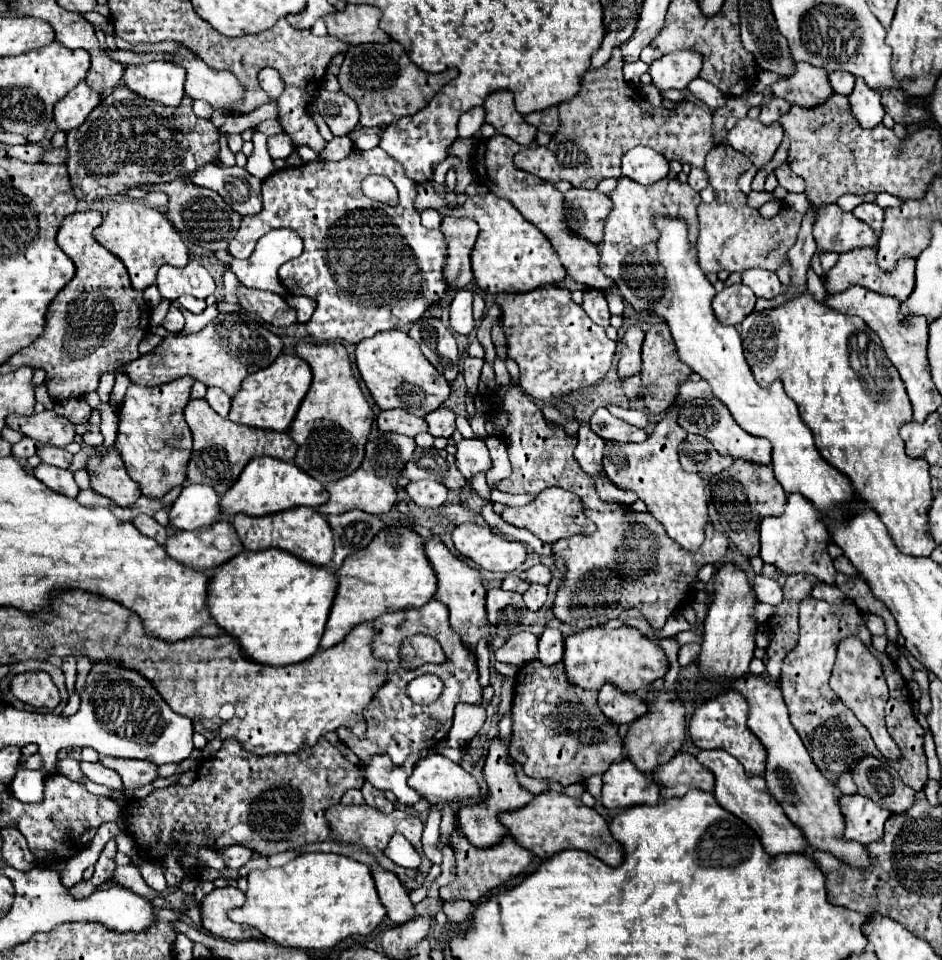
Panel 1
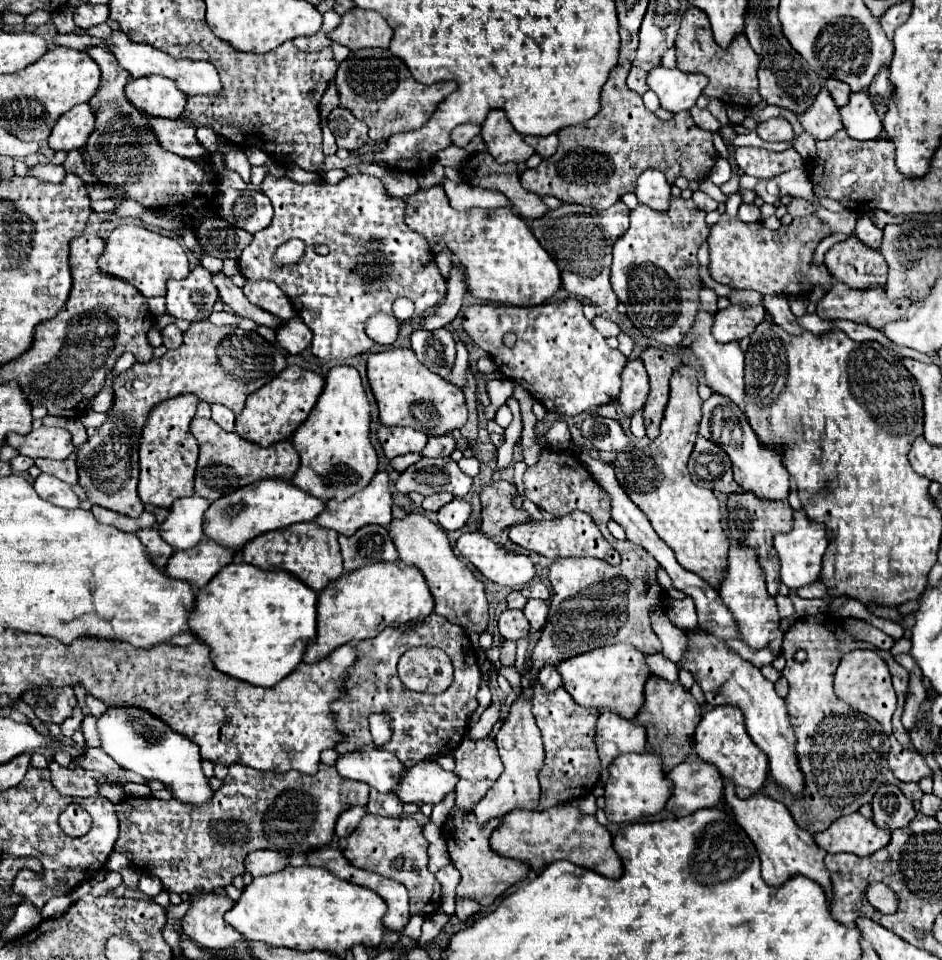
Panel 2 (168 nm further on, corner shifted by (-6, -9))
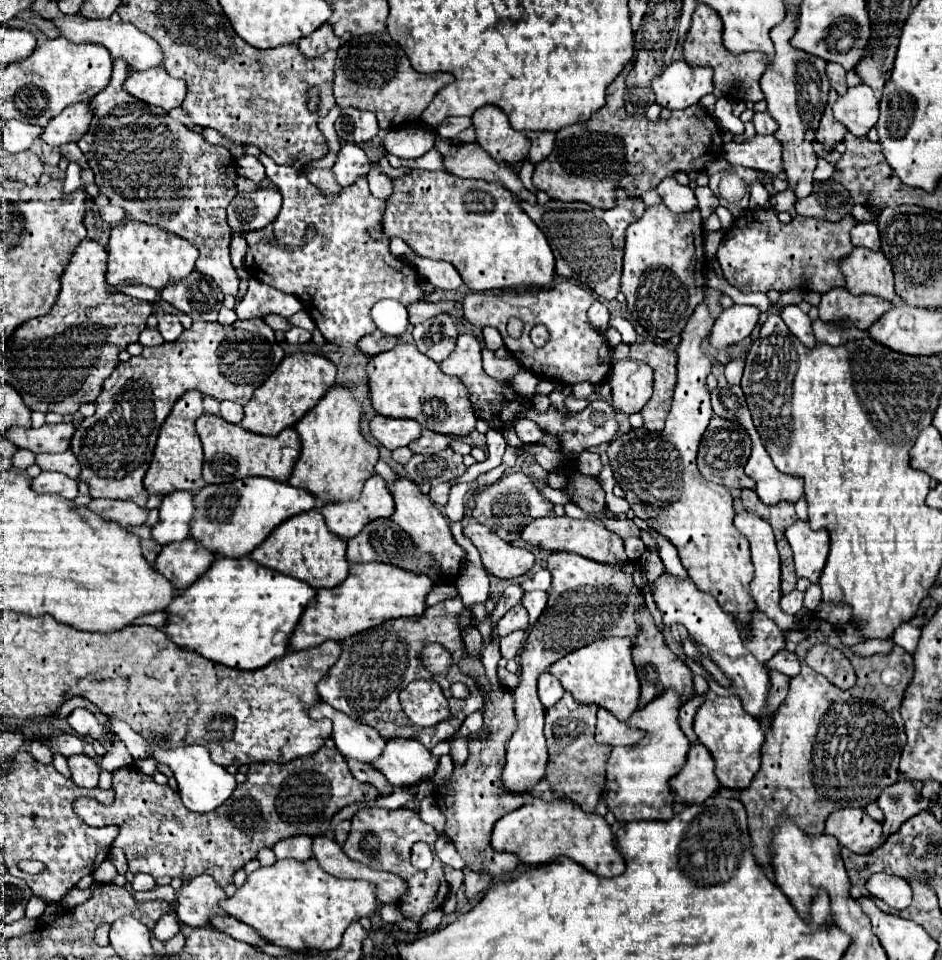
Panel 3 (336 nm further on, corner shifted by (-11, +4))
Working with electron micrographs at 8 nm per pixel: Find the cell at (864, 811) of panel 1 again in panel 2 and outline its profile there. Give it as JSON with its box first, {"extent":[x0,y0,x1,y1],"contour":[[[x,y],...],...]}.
{"extent":[814,812,890,856],"contour":[[[860,812],[838,818],[828,830],[814,836],[816,844],[826,852],[850,852],[856,856],[872,856],[890,842],[890,830],[878,830],[872,820]]]}

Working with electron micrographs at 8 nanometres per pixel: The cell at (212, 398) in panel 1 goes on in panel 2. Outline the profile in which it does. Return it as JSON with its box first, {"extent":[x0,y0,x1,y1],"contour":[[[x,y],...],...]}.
{"extent":[212,404,234,432],"contour":[[[214,404],[212,406],[212,420],[224,428],[226,432],[232,432],[234,430],[234,412],[222,404]]]}

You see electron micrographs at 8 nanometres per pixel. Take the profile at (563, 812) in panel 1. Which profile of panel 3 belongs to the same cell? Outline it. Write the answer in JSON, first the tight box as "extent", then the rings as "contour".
{"extent":[491,797,625,877],"contour":[[[533,797],[517,811],[501,817],[501,821],[497,821],[493,827],[491,847],[519,855],[525,865],[539,865],[565,855],[601,877],[615,877],[625,871],[625,859],[615,845],[615,835],[605,817],[597,813],[585,813],[579,805],[567,799],[555,799],[547,803]]]}

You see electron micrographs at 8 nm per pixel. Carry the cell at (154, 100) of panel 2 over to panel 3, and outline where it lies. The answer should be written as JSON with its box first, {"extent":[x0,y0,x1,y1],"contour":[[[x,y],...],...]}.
{"extent":[125,67,187,111],"contour":[[[163,67],[133,71],[125,81],[125,89],[133,97],[149,105],[163,107],[165,111],[179,107],[187,93],[187,85],[181,79],[171,77]]]}

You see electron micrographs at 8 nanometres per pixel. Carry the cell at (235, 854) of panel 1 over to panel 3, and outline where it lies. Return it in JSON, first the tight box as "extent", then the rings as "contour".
{"extent":[271,837,311,861],"contour":[[[291,837],[287,841],[279,841],[271,847],[277,859],[299,859],[305,861],[311,857],[311,837]]]}

